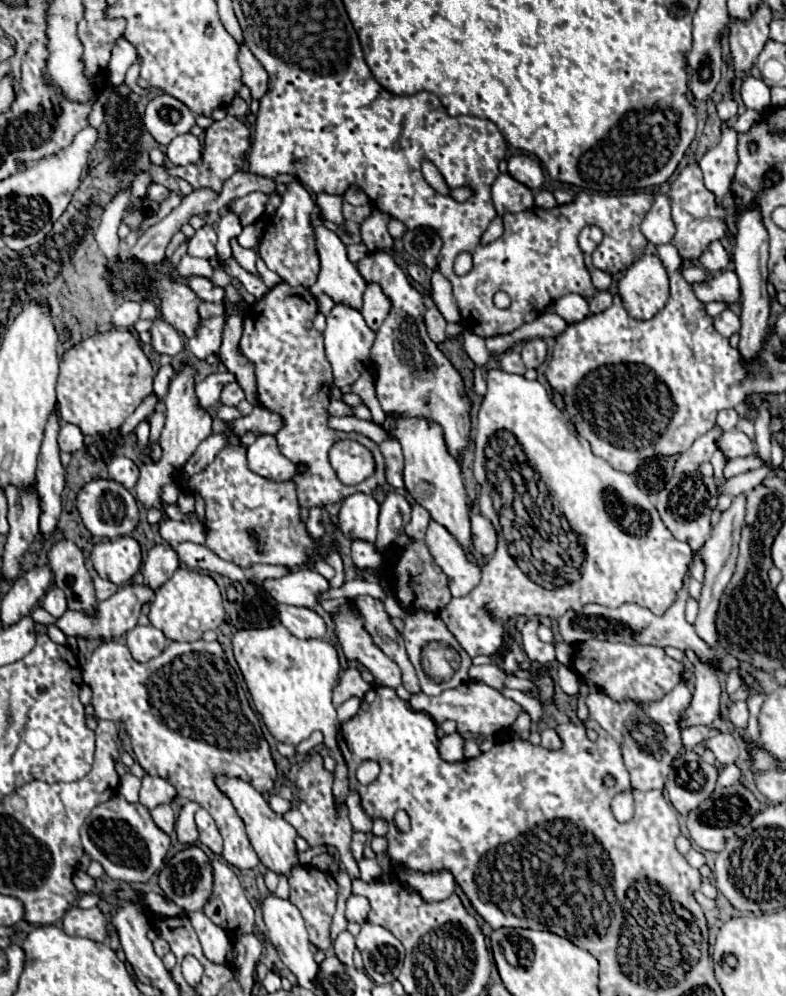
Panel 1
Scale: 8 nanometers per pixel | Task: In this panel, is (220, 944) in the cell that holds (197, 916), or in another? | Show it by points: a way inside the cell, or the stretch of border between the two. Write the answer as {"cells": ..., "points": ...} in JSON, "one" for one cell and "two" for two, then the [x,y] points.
{"cells":"one","points":[[209,925]]}

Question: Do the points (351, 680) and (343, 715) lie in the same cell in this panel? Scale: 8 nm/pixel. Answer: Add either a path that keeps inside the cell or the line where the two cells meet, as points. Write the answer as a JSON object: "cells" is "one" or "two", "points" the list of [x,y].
{"cells":"two","points":[[337,708],[340,707],[342,703],[345,703],[346,701],[348,701],[348,699],[351,699],[352,697],[359,697],[361,700]]}

